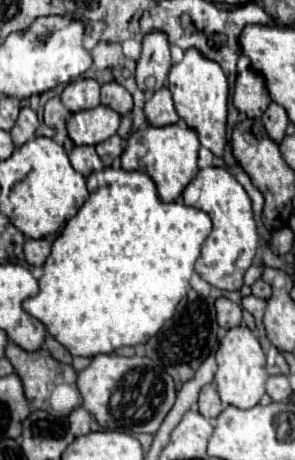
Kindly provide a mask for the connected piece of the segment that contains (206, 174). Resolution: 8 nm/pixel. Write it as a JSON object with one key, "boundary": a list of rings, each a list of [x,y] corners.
{"boundary":[[[209,166],[199,170],[199,174],[183,190],[183,200],[187,206],[199,208],[213,220],[213,232],[205,240],[201,256],[195,264],[197,274],[211,286],[221,290],[239,290],[243,286],[243,274],[253,264],[257,252],[257,226],[251,210],[251,198],[245,188],[235,180],[227,168]]]}

